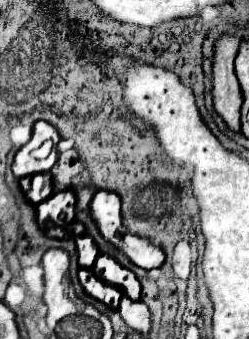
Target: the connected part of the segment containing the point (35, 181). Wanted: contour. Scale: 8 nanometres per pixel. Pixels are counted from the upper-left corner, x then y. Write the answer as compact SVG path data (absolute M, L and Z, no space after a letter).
M32 174L28 178L20 178L20 186L26 194L26 198L32 204L40 204L44 198L48 198L54 190L52 186L52 174Z

